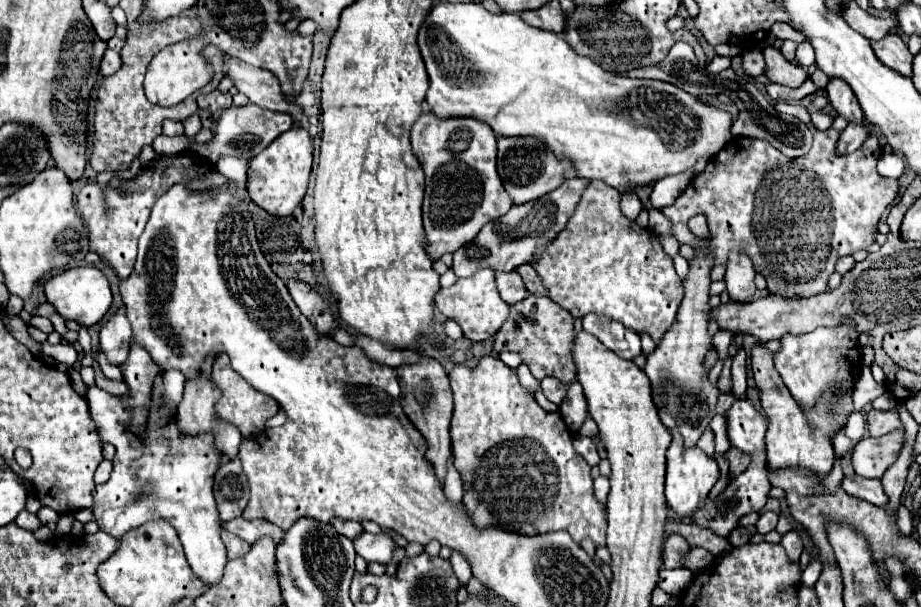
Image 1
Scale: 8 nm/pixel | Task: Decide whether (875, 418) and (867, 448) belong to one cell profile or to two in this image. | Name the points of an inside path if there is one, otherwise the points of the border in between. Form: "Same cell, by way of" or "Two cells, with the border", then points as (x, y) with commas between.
Two cells, with the border (868, 435), (872, 436), (873, 438), (880, 438), (881, 436), (885, 436), (885, 434), (889, 434), (889, 432), (893, 432), (893, 430), (904, 429)

